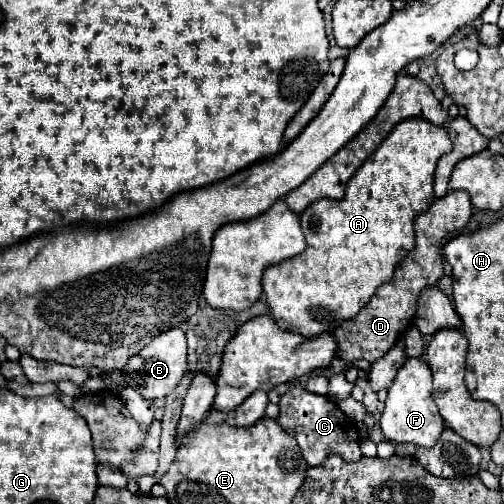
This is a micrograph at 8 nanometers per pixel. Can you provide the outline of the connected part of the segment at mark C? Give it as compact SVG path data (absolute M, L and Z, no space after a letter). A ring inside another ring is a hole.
M293 387L293 391L285 393L279 401L279 417L277 423L287 431L293 433L299 449L309 465L321 465L325 459L325 453L329 449L337 451L345 461L361 459L361 435L359 429L347 419L347 415L339 409L337 403L323 395L313 395L305 391L303 387Z

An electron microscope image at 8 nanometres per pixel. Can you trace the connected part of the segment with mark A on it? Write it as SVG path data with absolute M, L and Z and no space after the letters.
M417 117L403 119L349 179L343 199L321 199L311 203L301 213L301 229L307 249L289 263L271 265L263 273L263 291L267 295L267 303L271 305L271 315L283 331L293 331L301 337L315 337L327 331L333 333L341 321L359 313L381 283L387 283L393 277L397 263L415 245L413 219L433 203L435 165L439 157L449 151L451 139L445 125L435 125Z

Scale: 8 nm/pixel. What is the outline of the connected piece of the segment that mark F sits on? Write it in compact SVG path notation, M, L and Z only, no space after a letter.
M411 357L401 365L393 385L389 387L385 411L381 415L379 425L383 435L395 443L413 443L421 447L433 447L433 443L445 429L445 421L439 415L439 409L431 395L431 367L427 365L425 359Z

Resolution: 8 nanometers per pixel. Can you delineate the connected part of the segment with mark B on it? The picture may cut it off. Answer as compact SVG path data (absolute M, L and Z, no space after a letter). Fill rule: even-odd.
M177 327L177 329L169 329L161 335L157 335L147 347L143 347L137 355L133 355L127 365L125 365L125 383L129 387L133 387L135 391L139 391L145 399L161 399L167 397L177 383L181 381L181 377L187 371L187 341L185 341L185 333Z

